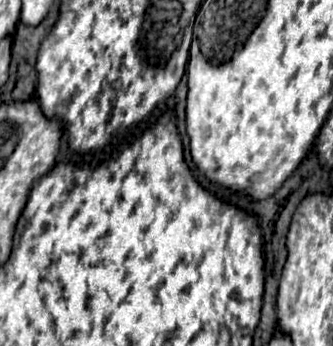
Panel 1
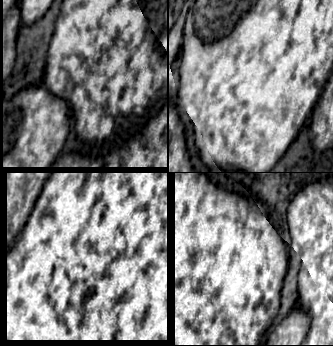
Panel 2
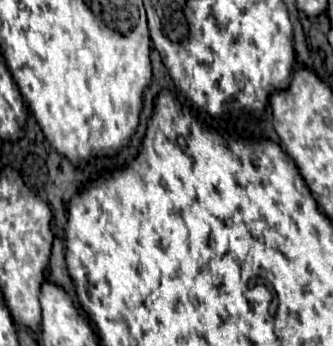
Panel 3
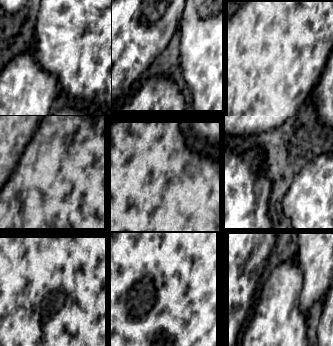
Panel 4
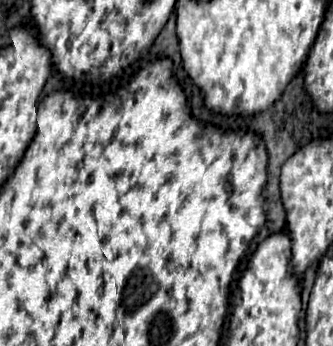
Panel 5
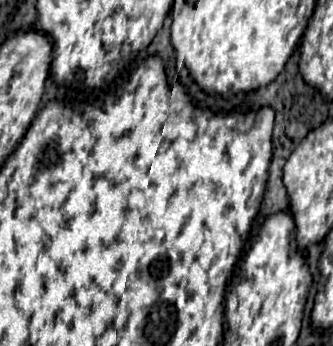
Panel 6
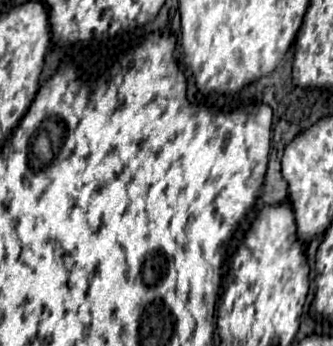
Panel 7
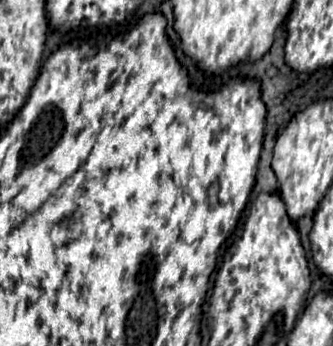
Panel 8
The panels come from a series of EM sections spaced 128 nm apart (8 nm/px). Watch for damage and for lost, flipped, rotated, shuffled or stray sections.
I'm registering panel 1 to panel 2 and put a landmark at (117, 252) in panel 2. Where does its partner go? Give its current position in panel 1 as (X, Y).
(104, 250)

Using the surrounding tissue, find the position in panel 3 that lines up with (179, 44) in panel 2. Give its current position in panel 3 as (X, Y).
(148, 50)

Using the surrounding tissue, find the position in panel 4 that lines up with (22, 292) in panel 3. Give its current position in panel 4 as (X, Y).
(317, 294)

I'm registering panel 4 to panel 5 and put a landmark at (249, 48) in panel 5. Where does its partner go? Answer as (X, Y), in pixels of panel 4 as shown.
(255, 56)

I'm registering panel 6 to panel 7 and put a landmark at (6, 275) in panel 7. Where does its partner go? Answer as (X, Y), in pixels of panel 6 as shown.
(7, 280)

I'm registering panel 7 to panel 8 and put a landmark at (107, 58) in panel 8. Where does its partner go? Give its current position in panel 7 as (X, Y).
(110, 56)

